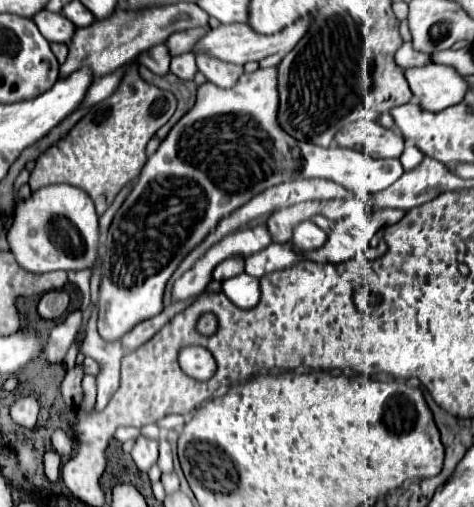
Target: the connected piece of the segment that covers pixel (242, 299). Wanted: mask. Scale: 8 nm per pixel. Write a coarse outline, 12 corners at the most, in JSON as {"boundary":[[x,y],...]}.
{"boundary":[[248,273],[220,283],[238,307],[254,307],[258,279]]}

